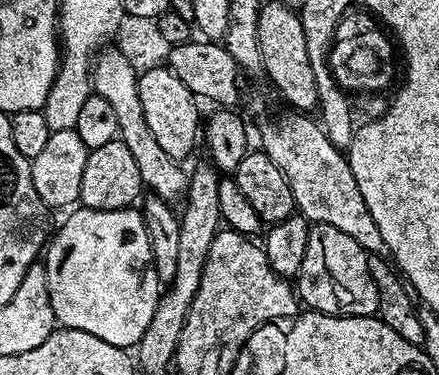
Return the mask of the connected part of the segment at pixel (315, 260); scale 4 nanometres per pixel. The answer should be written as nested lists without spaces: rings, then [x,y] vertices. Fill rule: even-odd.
[[[313,224],[306,242],[305,258],[298,274],[298,297],[304,301],[309,310],[317,313],[329,313],[335,317],[375,317],[380,304],[378,303],[378,287],[370,275],[369,252],[359,243],[337,228],[326,225]]]

